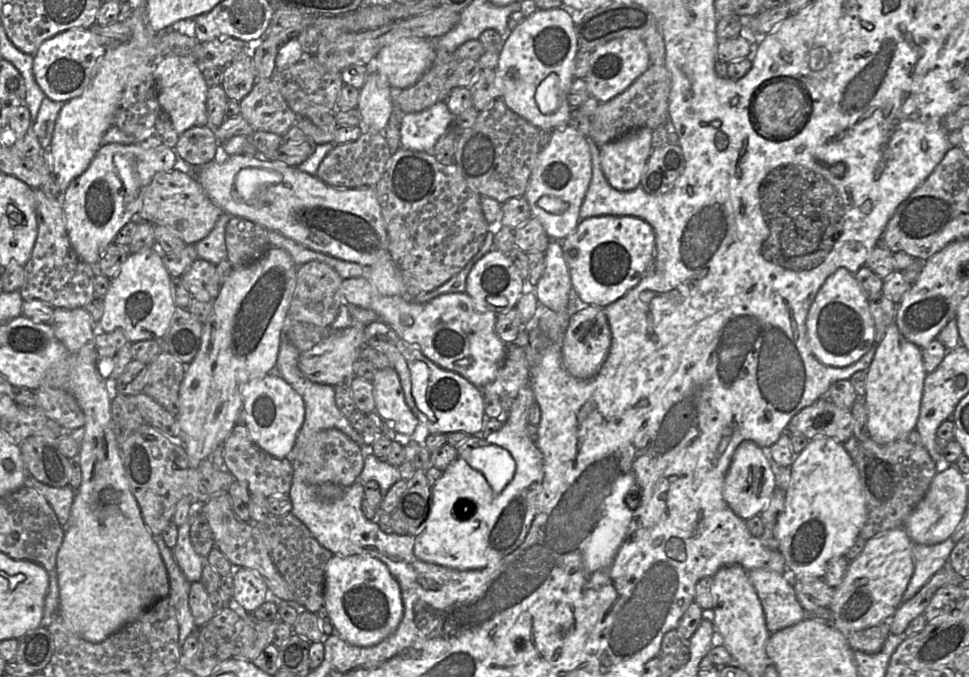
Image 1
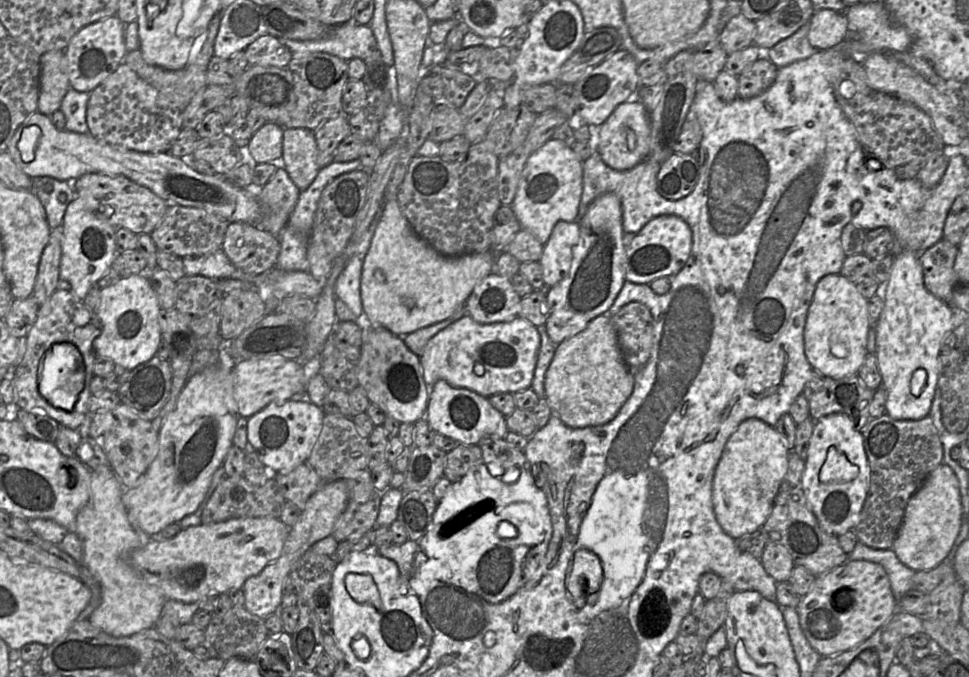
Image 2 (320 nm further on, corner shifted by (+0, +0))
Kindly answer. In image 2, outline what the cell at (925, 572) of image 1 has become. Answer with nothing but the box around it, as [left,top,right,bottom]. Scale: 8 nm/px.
[847,541,915,603]

